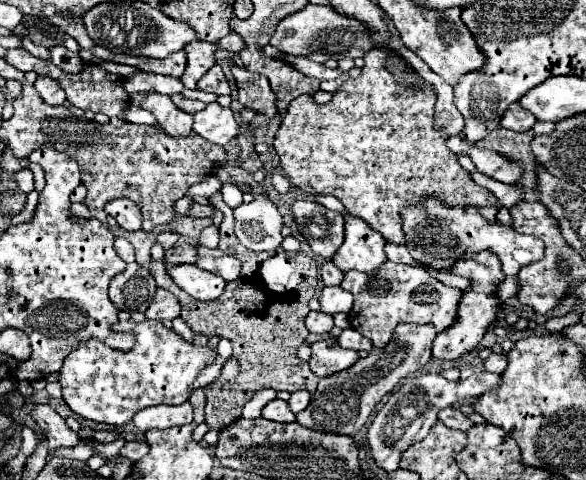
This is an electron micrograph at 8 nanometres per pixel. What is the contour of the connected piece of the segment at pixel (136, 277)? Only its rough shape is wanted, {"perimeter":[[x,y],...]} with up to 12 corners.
{"perimeter":[[136,262],[114,276],[118,310],[144,312],[156,292],[148,268]]}

